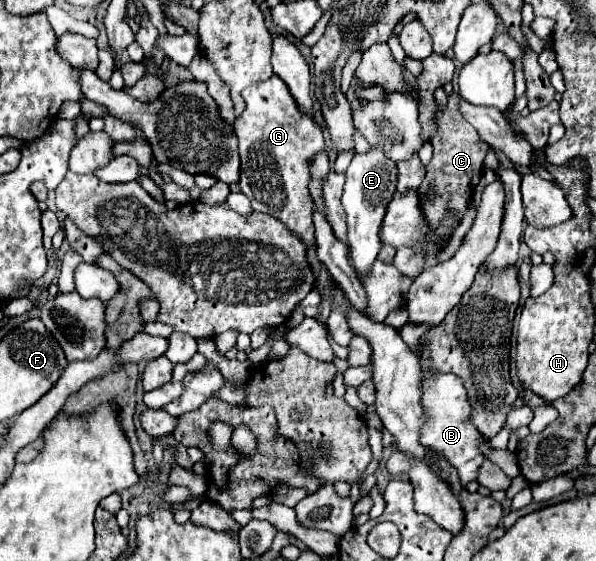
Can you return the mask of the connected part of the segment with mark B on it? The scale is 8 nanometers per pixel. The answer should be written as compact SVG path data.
M424 372L424 374L426 376L422 386L422 406L426 408L426 414L430 420L420 430L420 442L432 452L446 456L446 460L458 470L462 486L466 486L470 480L476 478L478 466L484 460L478 450L480 432L468 422L470 404L468 404L466 390L462 386L462 380L454 374L436 374L436 376L430 376L430 372Z

